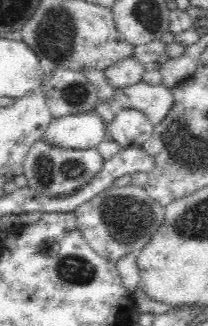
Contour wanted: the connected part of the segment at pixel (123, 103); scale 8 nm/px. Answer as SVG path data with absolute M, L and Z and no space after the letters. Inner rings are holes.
M144 82L116 90L114 101L123 109L138 109L143 112L154 126L167 115L173 105L169 88Z

